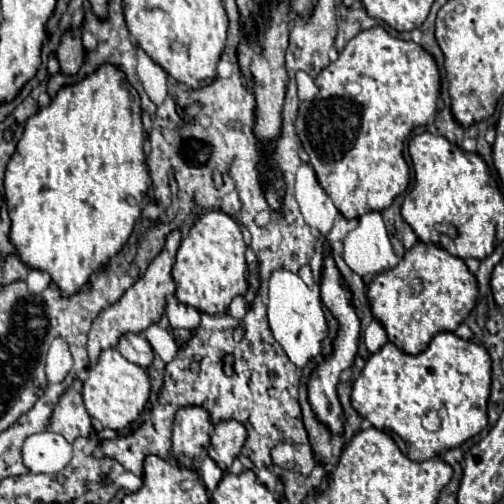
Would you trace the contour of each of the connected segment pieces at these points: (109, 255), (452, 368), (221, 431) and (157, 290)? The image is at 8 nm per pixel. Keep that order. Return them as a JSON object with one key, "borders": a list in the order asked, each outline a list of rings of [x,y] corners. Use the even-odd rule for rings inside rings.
{"borders":[[[[105,65],[99,67],[93,75],[89,75],[87,79],[83,79],[81,83],[73,85],[73,87],[63,87],[57,97],[51,99],[51,105],[45,109],[39,109],[37,115],[33,115],[27,125],[25,125],[25,133],[17,145],[17,151],[13,155],[13,159],[7,165],[7,173],[5,173],[5,201],[7,201],[7,209],[9,209],[9,219],[11,219],[11,229],[9,229],[9,241],[15,245],[19,259],[25,267],[29,269],[37,269],[43,271],[51,277],[51,283],[59,289],[61,297],[71,297],[77,291],[81,291],[87,283],[89,277],[109,265],[109,261],[125,247],[125,243],[129,241],[135,221],[141,215],[141,205],[143,199],[151,187],[149,183],[149,173],[147,173],[147,165],[145,165],[145,153],[143,153],[143,123],[141,123],[141,107],[139,107],[139,95],[137,91],[127,83],[125,75],[121,75],[121,71],[117,71],[113,65]]],[[[441,331],[431,339],[431,345],[419,355],[409,355],[401,351],[395,343],[387,343],[377,353],[373,353],[365,363],[361,375],[353,383],[351,403],[353,409],[363,419],[367,419],[375,429],[393,435],[403,453],[411,461],[427,461],[437,455],[443,455],[449,449],[463,445],[467,439],[481,433],[481,429],[487,425],[489,387],[491,387],[491,359],[485,347],[477,341],[461,339],[451,331]],[[431,409],[435,409],[441,419],[439,429],[435,433],[427,431],[421,425],[423,415]]],[[[223,421],[213,427],[211,443],[207,449],[207,455],[225,471],[231,467],[233,459],[241,453],[241,447],[245,443],[245,427],[237,421]]],[[[173,229],[167,235],[163,251],[149,263],[145,275],[133,287],[129,287],[117,303],[113,303],[105,311],[101,311],[101,315],[97,315],[97,319],[91,325],[89,343],[87,343],[89,367],[93,367],[97,363],[97,357],[99,357],[101,351],[113,349],[119,343],[121,335],[125,335],[125,333],[141,333],[151,323],[157,323],[161,319],[161,315],[165,313],[167,295],[175,295],[175,281],[171,277],[171,267],[173,267],[173,257],[171,257],[173,251],[171,249],[177,249],[181,239],[183,239],[183,229]]]]}

